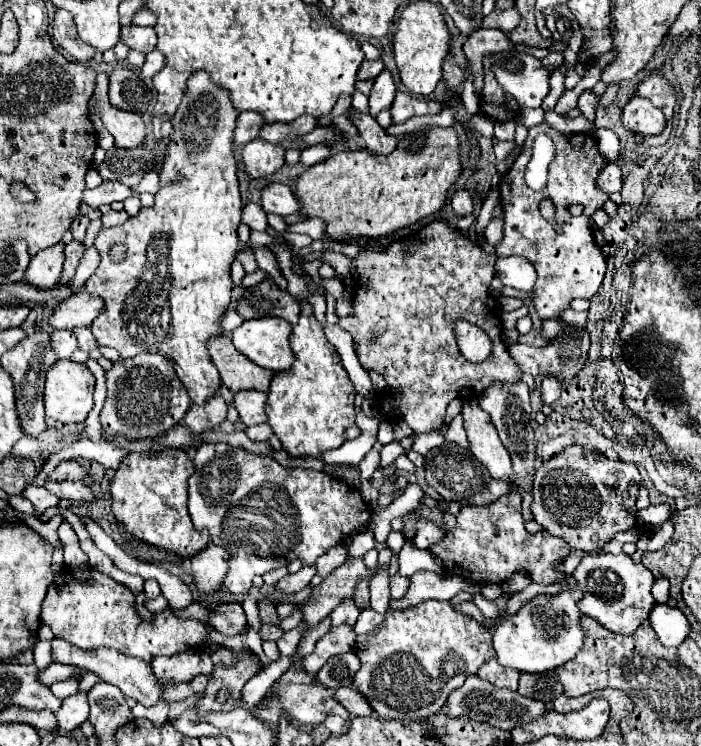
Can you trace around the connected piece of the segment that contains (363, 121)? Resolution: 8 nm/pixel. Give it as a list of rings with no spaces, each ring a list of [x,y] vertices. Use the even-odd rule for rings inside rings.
[[[350,108],[348,118],[358,128],[358,132],[364,138],[368,150],[372,150],[374,154],[388,154],[388,150],[392,146],[392,140],[370,114],[362,114],[362,112],[356,112],[356,110]]]

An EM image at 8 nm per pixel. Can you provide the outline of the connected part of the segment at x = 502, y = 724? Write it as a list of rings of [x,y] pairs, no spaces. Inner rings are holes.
[[[470,674],[460,688],[452,690],[446,702],[446,714],[450,718],[466,716],[468,720],[488,722],[490,726],[500,730],[512,730],[516,728],[516,724],[524,724],[526,720],[536,720],[544,712],[546,712],[546,706],[540,704],[538,700],[528,700],[510,688],[498,688],[492,682],[478,678],[476,674]]]

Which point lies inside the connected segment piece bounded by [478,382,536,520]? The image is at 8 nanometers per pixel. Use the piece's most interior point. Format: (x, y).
(508, 405)

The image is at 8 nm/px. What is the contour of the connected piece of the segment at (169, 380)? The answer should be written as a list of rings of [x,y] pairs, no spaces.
[[[140,352],[134,358],[116,362],[114,368],[106,372],[106,384],[108,396],[100,414],[102,428],[108,436],[106,442],[110,442],[110,436],[114,434],[124,434],[130,440],[158,436],[178,424],[190,408],[190,396],[176,376],[174,364],[162,354]]]

